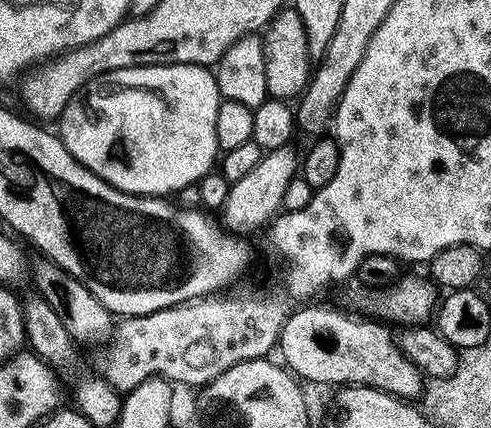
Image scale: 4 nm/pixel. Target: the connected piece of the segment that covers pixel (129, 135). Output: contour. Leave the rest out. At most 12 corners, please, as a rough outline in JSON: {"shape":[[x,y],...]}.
{"shape":[[201,65],[109,70],[57,135],[89,171],[166,197],[212,173]]}

